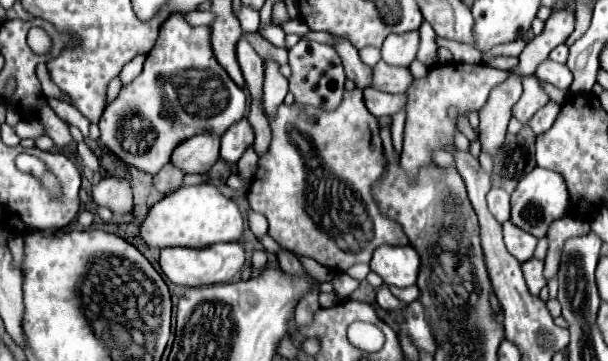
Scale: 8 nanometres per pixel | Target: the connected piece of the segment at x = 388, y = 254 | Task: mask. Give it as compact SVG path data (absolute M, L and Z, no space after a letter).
M412 245L404 247L378 247L374 251L370 269L382 277L386 285L410 287L416 283L420 257Z

